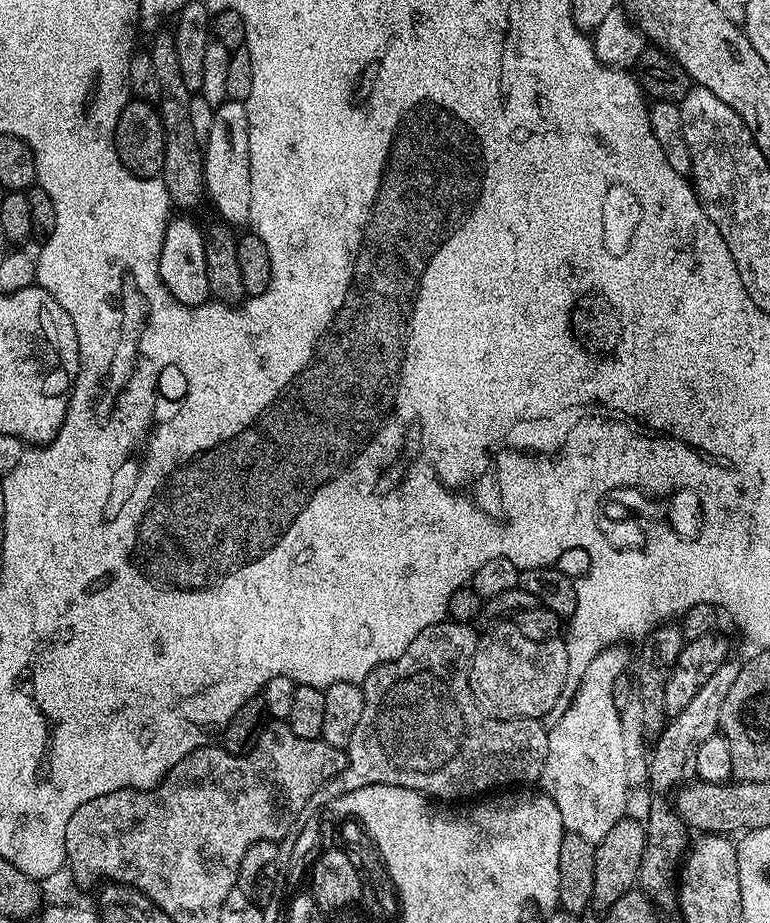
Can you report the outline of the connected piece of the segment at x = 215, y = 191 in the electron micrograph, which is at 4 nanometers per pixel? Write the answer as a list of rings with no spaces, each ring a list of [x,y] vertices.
[[[225,99],[223,104],[215,105],[212,114],[210,134],[202,141],[204,154],[204,190],[207,199],[212,199],[221,221],[247,221],[250,214],[250,158],[248,157],[248,115],[239,100]]]

